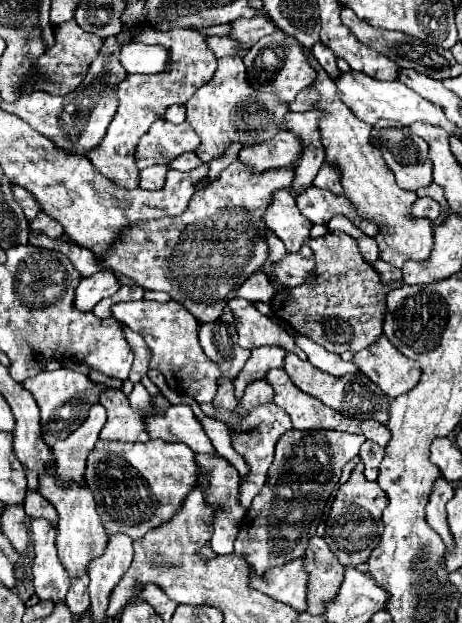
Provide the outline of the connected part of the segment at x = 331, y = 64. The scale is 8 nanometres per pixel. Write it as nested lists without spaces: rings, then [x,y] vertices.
[[[317,41],[313,45],[313,55],[315,59],[319,61],[319,65],[327,71],[327,75],[333,79],[333,77],[339,77],[339,69],[335,65],[335,53],[331,53],[331,49],[327,49],[321,41]]]

